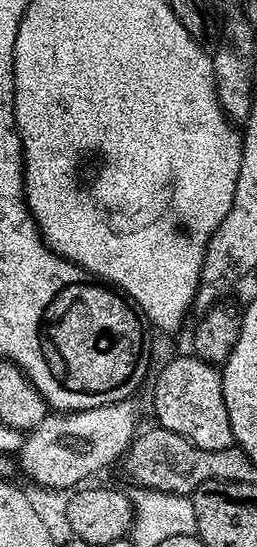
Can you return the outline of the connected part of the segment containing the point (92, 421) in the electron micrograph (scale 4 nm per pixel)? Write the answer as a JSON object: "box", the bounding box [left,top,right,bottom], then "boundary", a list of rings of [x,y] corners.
{"box":[19,400,138,490],"boundary":[[[126,400],[112,402],[99,408],[90,410],[75,410],[72,412],[50,412],[45,419],[25,436],[19,460],[21,470],[37,486],[46,486],[49,490],[69,490],[80,487],[92,474],[108,468],[112,462],[117,463],[125,456],[129,447],[133,445],[135,435],[138,433],[136,401]]]}

